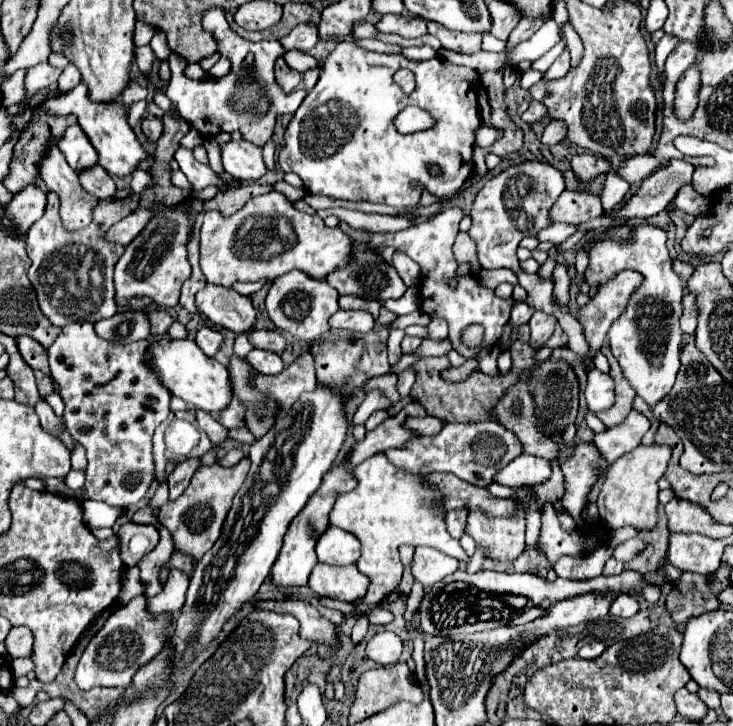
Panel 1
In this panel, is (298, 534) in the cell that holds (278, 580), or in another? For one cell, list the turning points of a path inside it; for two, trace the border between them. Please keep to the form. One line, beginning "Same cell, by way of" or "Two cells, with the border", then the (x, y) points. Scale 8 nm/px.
Same cell, by way of (295, 565)

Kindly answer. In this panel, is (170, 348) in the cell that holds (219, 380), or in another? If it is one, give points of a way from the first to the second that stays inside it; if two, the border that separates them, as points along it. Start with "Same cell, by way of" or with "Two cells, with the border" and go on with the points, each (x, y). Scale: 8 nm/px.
Same cell, by way of (219, 379)

